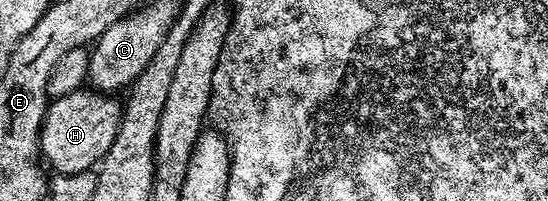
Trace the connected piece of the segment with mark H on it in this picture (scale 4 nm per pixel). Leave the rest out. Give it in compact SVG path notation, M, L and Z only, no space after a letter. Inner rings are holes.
M84 88L56 98L48 105L43 131L39 134L39 148L42 161L48 167L51 165L55 174L85 172L103 161L123 119L124 103L115 98L118 97L107 92Z

